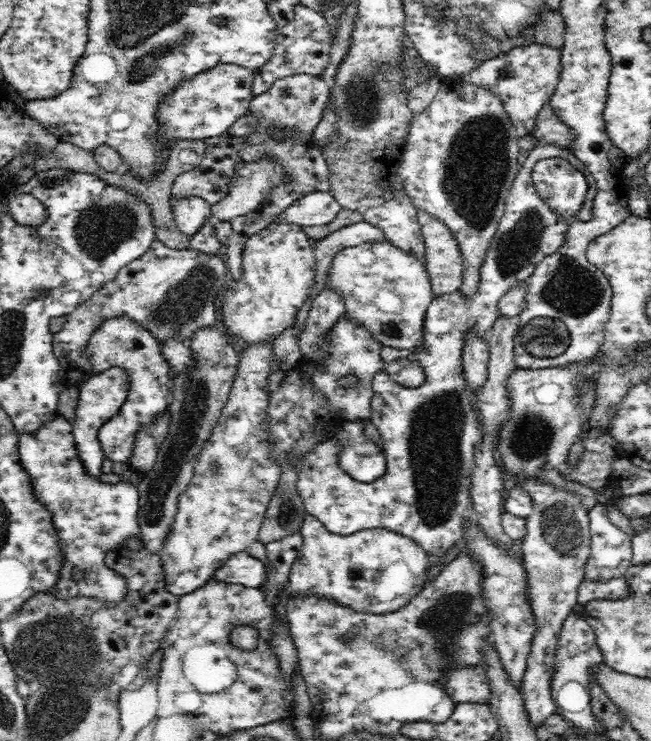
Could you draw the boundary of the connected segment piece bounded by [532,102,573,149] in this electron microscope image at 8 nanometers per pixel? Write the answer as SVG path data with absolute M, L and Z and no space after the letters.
M546 102L542 110L538 112L536 124L534 124L534 137L538 142L542 141L550 143L550 145L558 145L562 148L569 149L573 143L573 134L571 128L557 114L554 114L549 102Z

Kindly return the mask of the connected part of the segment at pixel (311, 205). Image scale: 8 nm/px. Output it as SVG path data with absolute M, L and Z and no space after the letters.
M312 192L294 200L284 212L274 216L273 224L324 226L336 218L340 203L329 192Z

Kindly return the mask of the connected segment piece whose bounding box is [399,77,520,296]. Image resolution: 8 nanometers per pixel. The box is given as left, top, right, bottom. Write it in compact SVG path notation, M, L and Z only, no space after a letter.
M460 77L442 78L434 100L424 111L413 114L399 177L416 210L425 210L441 220L459 242L465 260L463 283L459 289L466 296L474 296L478 290L480 268L486 258L486 250L496 234L506 197L520 168L517 162L518 138L500 97Z

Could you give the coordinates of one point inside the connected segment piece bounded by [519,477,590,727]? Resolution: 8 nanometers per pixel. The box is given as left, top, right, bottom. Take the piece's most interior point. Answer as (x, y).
(555, 549)

